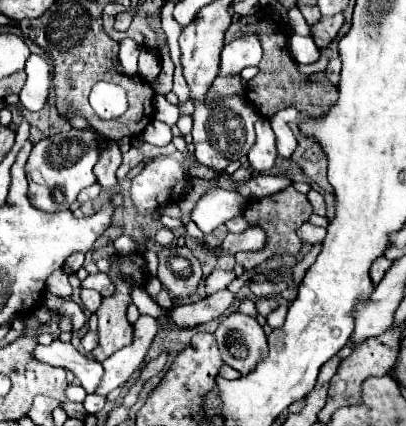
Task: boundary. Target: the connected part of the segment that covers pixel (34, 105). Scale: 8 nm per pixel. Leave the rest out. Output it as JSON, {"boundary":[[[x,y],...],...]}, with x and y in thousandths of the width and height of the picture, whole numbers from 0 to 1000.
{"boundary":[[[76,127],[62,150],[62,169],[67,169],[67,192],[62,192],[47,230],[67,258],[91,263],[111,249],[116,221],[126,211],[126,188],[131,188],[126,155],[106,131]]]}

